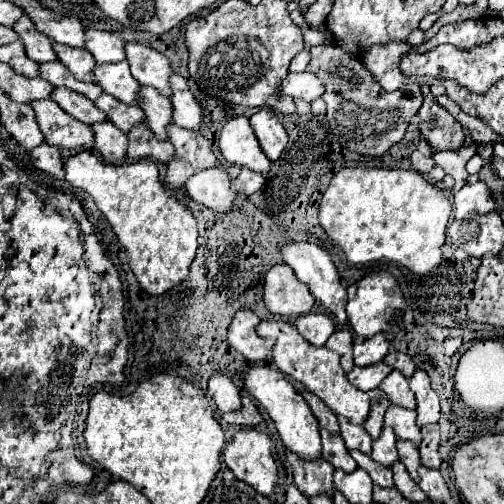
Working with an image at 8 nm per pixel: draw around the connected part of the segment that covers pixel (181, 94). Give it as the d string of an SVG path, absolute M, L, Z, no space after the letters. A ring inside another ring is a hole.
M174 73L170 77L170 85L172 85L172 105L174 105L174 123L178 127L184 127L184 129L192 129L192 131L198 131L200 125L202 125L202 107L200 103L194 99L194 95L190 93L188 85L186 85L186 79L180 77L178 73Z

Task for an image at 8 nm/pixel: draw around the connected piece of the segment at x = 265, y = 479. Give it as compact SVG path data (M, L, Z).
M256 429L238 431L224 449L224 461L236 479L246 481L258 493L270 495L278 483L278 467L272 457L272 439Z

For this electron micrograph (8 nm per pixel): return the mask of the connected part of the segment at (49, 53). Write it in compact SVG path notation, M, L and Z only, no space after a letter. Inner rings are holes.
M22 15L18 19L18 23L12 27L20 39L24 41L26 47L26 55L38 63L46 63L46 61L58 61L58 55L52 47L52 41L46 35L40 35L40 31L34 29L36 25L28 19L28 15Z

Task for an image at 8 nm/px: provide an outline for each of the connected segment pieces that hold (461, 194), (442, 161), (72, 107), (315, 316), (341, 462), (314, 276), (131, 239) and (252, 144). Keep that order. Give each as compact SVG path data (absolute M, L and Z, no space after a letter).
M482 181L464 185L454 195L454 219L462 219L468 213L488 213L492 209L496 209L496 203L492 201L490 191Z
M476 145L472 147L462 147L460 151L440 151L432 153L430 157L434 159L436 167L442 167L448 175L454 177L458 189L464 185L468 173L466 173L466 161L476 153Z
M56 87L56 89L52 91L52 99L54 99L66 113L70 113L72 117L76 117L76 119L82 121L82 123L94 125L94 123L106 121L106 115L104 115L90 99L86 99L84 95L76 93L76 91L68 91L66 87Z
M308 313L296 319L296 327L300 335L310 341L314 347L324 347L328 337L334 333L334 321L322 313Z
M320 429L322 435L322 457L332 463L336 469L342 469L344 473L352 473L358 465L356 461L350 457L344 439L340 435L332 435L326 429Z
M284 243L282 253L284 253L284 263L288 263L294 269L296 277L306 287L310 287L310 293L320 303L320 307L330 311L334 315L336 323L340 327L344 327L348 323L348 317L346 317L346 311L344 311L344 307L346 307L346 289L340 283L338 271L336 271L330 255L324 249L320 249L318 245L314 245L314 243Z
M80 151L64 163L64 171L72 187L86 191L96 201L128 251L128 263L148 295L160 297L188 277L198 249L196 219L164 189L156 163L140 159L130 165L110 165L100 161L92 151Z
M248 117L230 119L220 133L220 153L228 163L252 169L256 173L266 175L270 171L272 161L260 151L258 139L252 133Z

